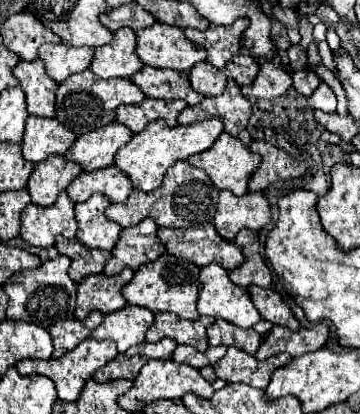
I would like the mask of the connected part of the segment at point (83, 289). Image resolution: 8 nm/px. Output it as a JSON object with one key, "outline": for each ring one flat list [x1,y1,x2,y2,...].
{"outline":[[124,268,118,276,86,276,78,282,78,298,76,298,76,320,84,320,92,310,98,310,102,314,110,314,116,310,122,310,126,306,124,296,120,294,120,288,132,280,134,272,130,268]]}

